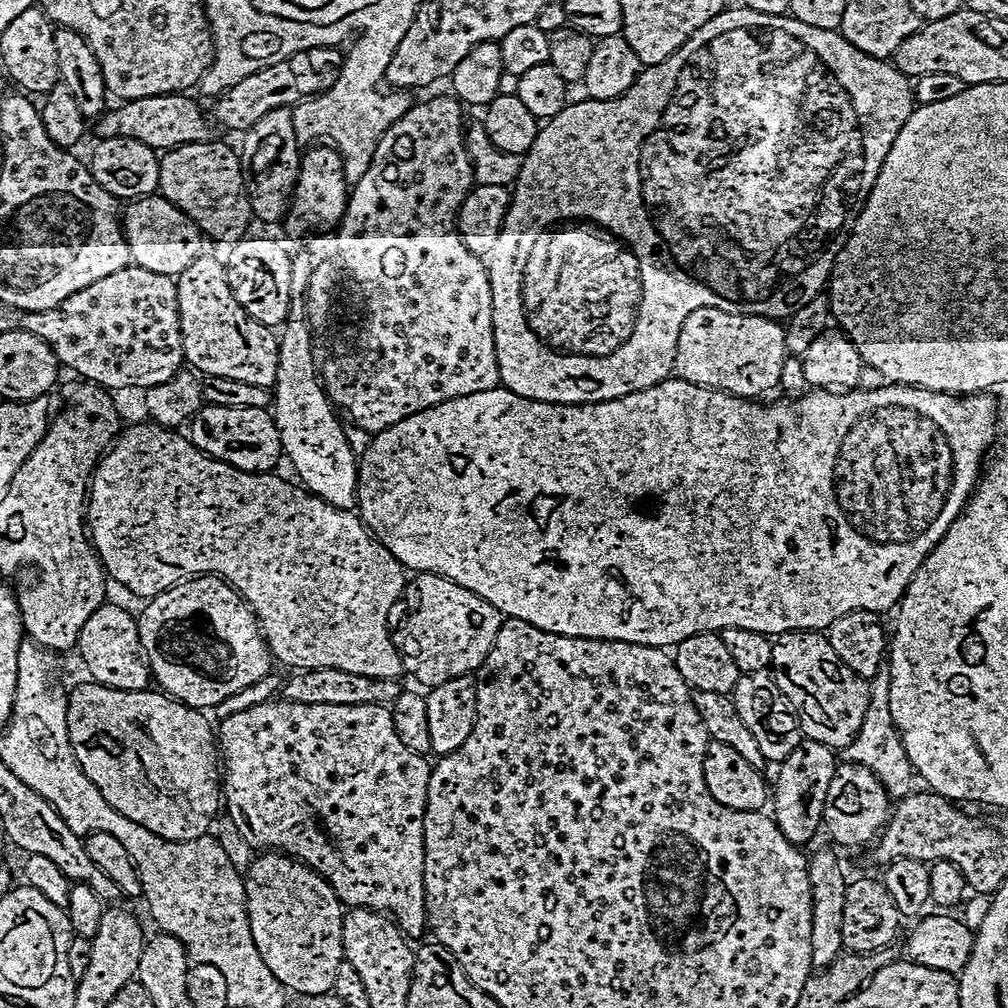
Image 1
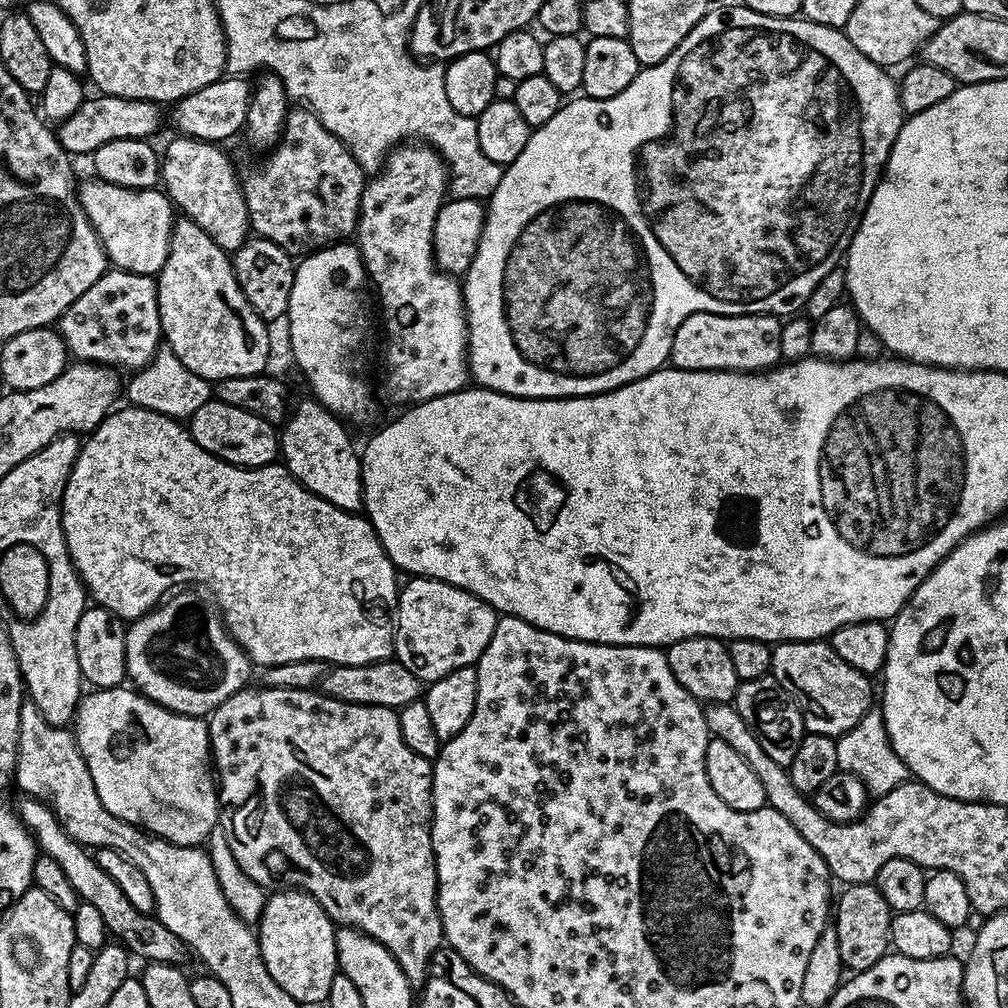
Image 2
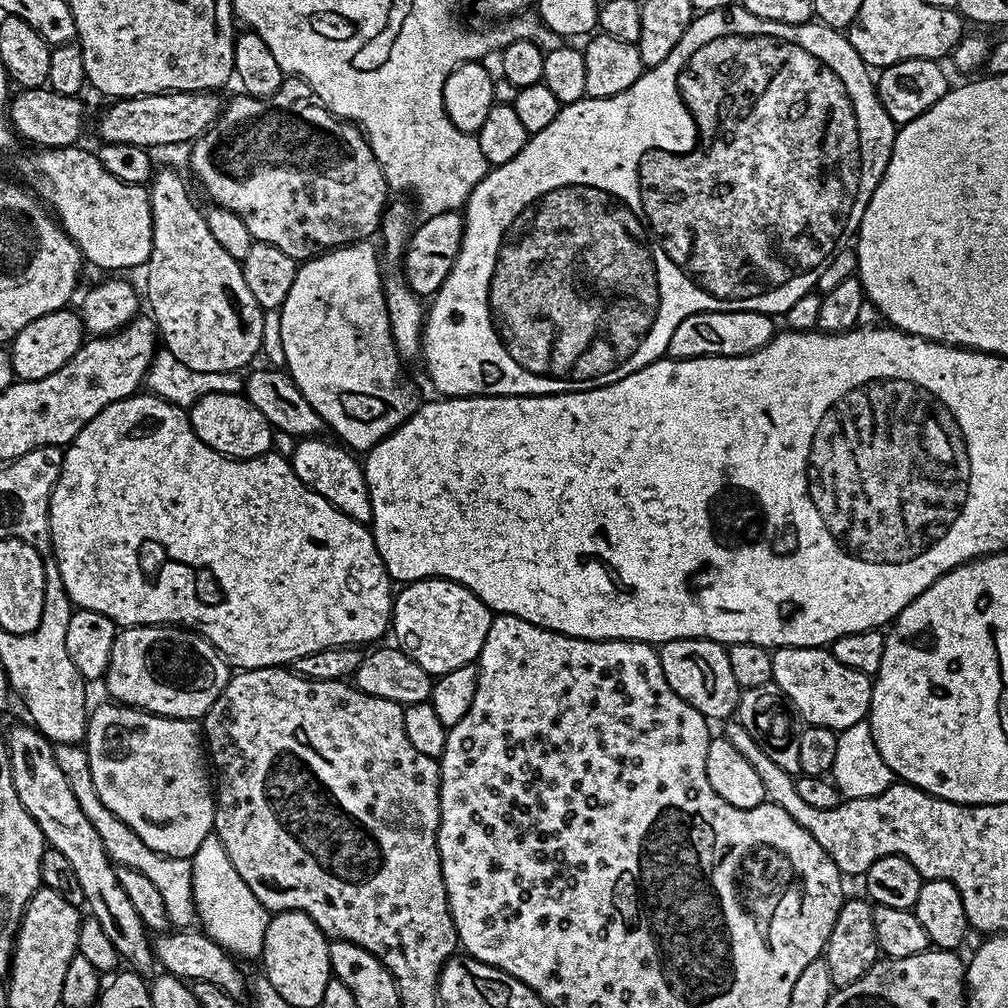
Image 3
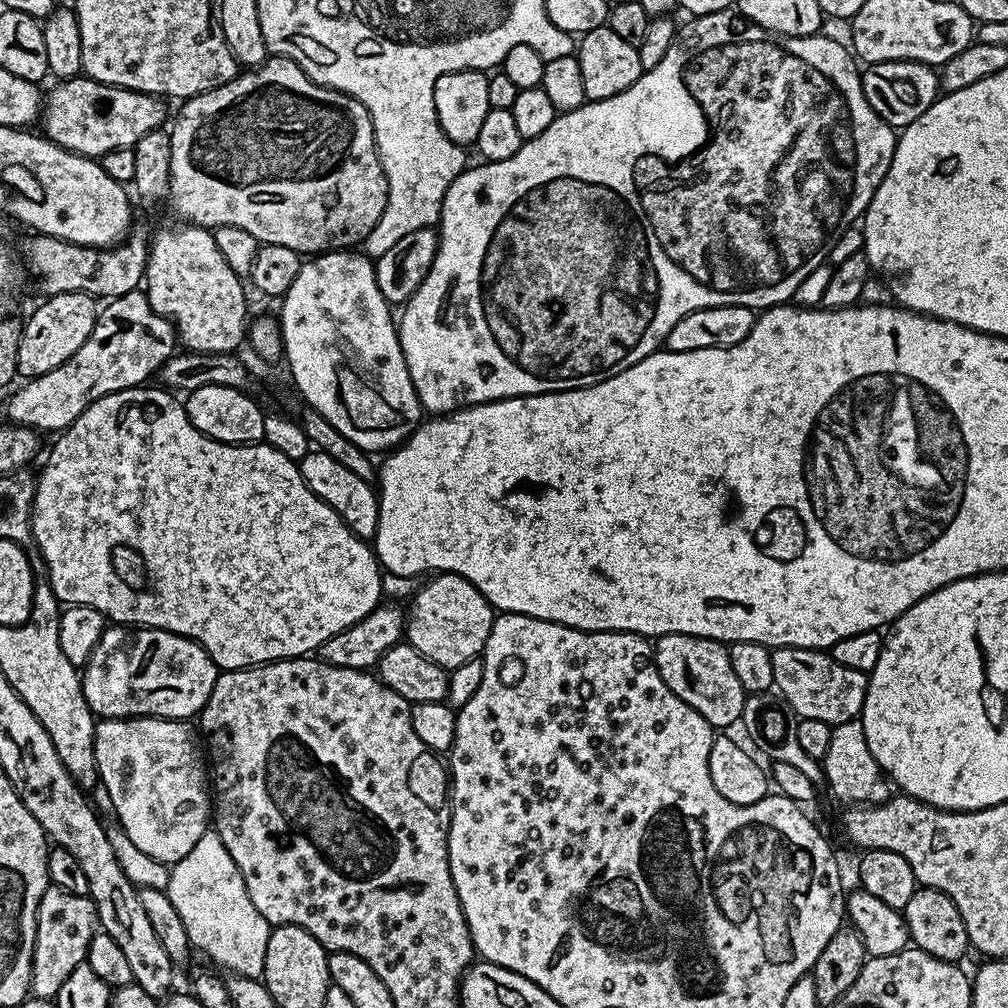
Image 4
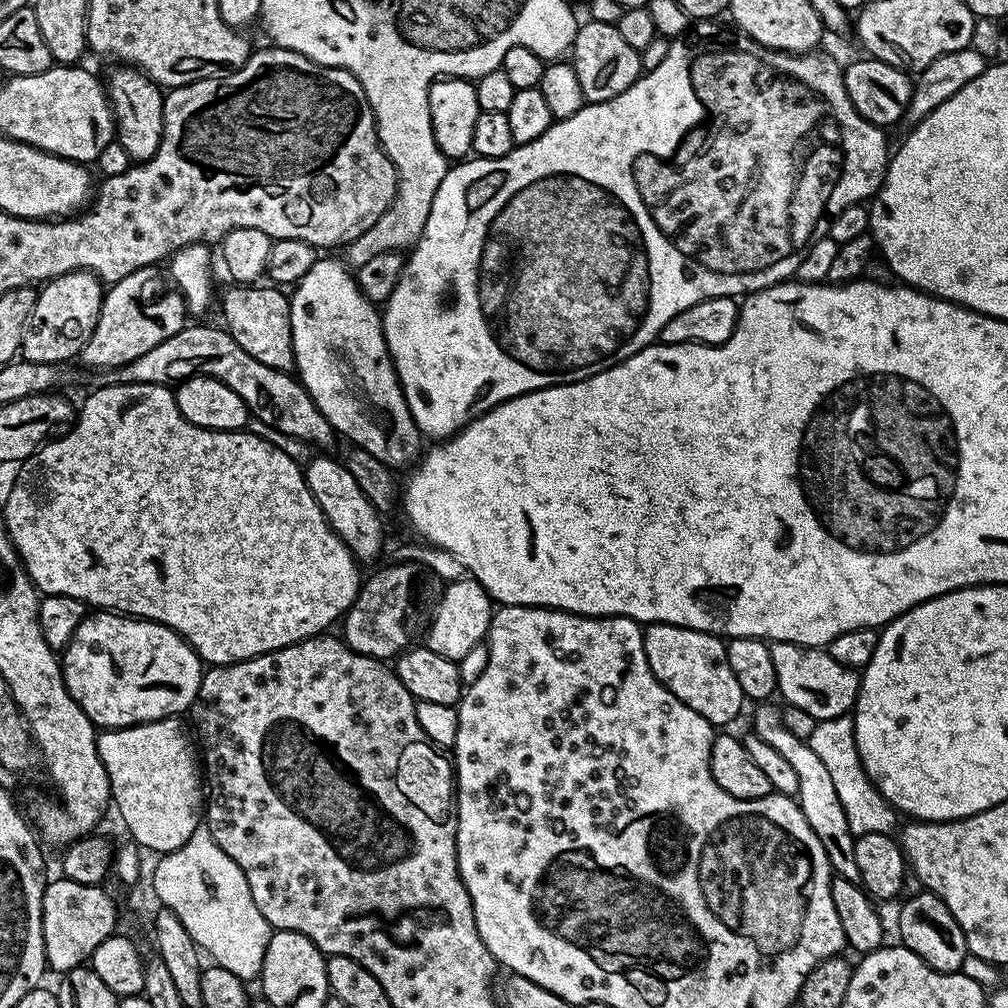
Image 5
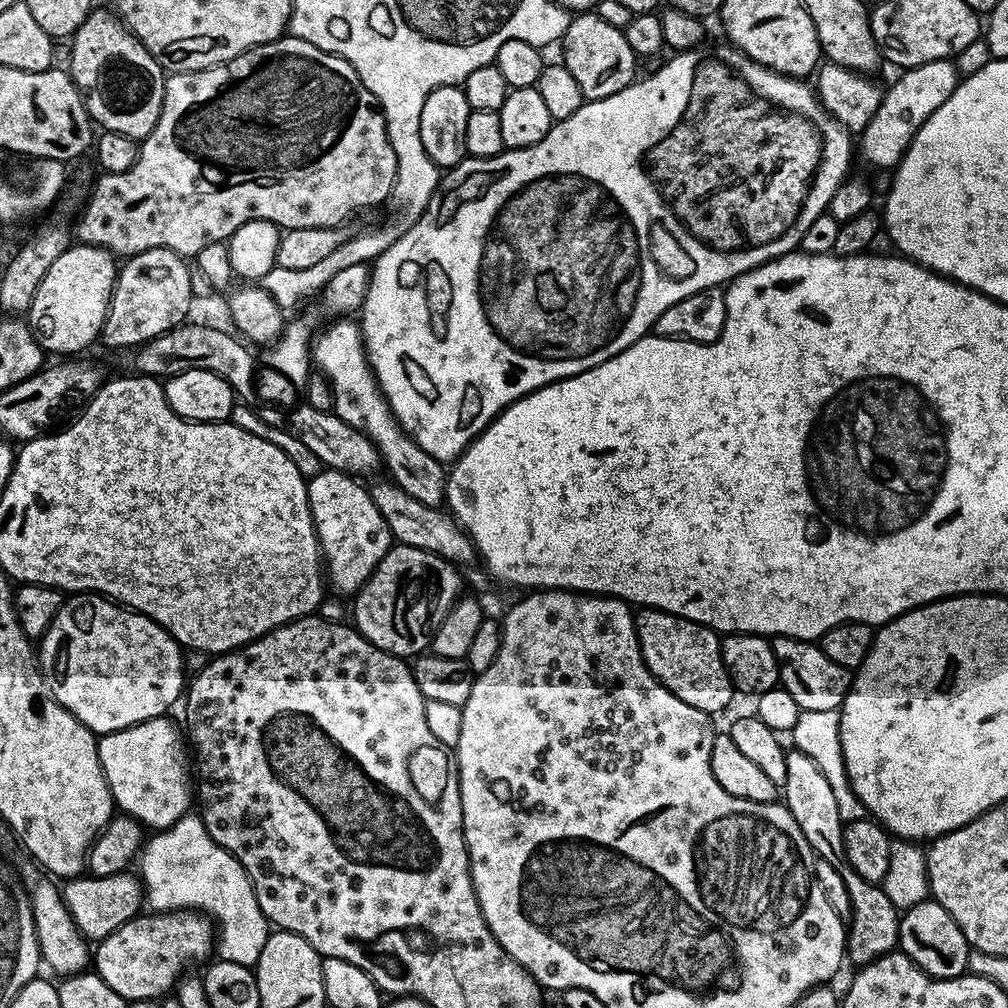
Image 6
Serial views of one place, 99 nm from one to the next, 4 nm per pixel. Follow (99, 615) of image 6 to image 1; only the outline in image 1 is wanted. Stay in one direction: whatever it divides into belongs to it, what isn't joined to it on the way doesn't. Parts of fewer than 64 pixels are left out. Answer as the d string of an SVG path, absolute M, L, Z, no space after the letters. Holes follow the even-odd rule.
M205 574L195 578L181 579L179 584L167 588L151 597L148 604L138 612L140 625L140 647L148 662L151 679L158 683L159 691L174 700L189 704L192 708L210 710L222 698L238 694L246 686L254 686L258 678L273 671L274 657L268 651L268 643L260 632L260 624L252 609L248 607L240 593L219 576Z

